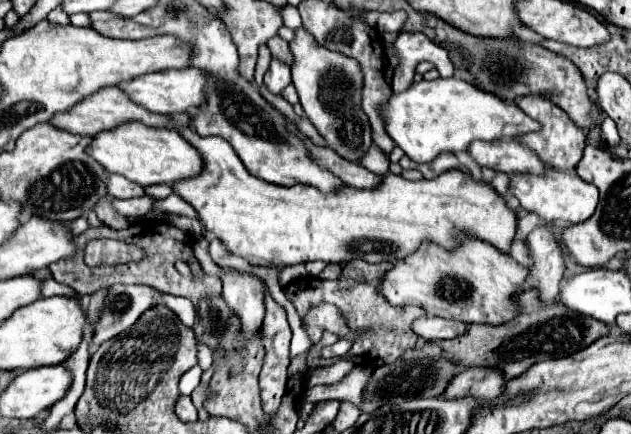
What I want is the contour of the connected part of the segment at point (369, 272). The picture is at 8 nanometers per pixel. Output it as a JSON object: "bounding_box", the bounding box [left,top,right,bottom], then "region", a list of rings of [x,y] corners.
{"bounding_box":[284,260,424,364],"region":[[[352,260],[344,266],[342,278],[340,280],[320,280],[314,276],[306,276],[296,284],[290,284],[284,288],[286,296],[292,300],[296,312],[300,318],[306,316],[306,310],[320,302],[330,302],[336,304],[344,316],[348,316],[348,328],[350,330],[362,330],[358,338],[354,338],[354,344],[350,348],[350,356],[364,356],[364,358],[382,358],[388,364],[396,362],[406,354],[406,350],[412,350],[416,346],[418,336],[412,332],[410,324],[412,320],[420,318],[424,310],[418,306],[390,306],[376,294],[376,286],[380,284],[380,278],[384,276],[386,270],[390,270],[390,262],[380,262],[380,264],[368,264],[364,260]]]}

